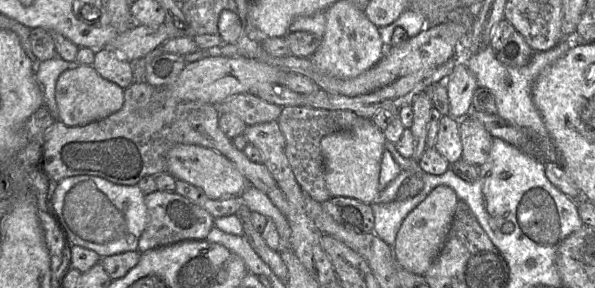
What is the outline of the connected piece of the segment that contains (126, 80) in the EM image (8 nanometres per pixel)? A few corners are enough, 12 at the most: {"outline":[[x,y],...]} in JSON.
{"outline":[[95,50],[92,66],[124,90],[131,63],[113,50]]}

